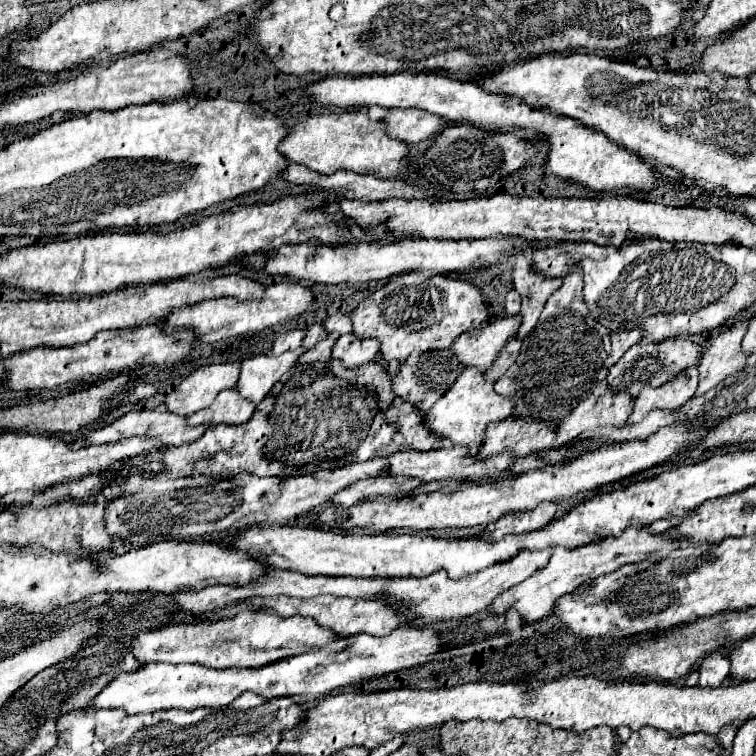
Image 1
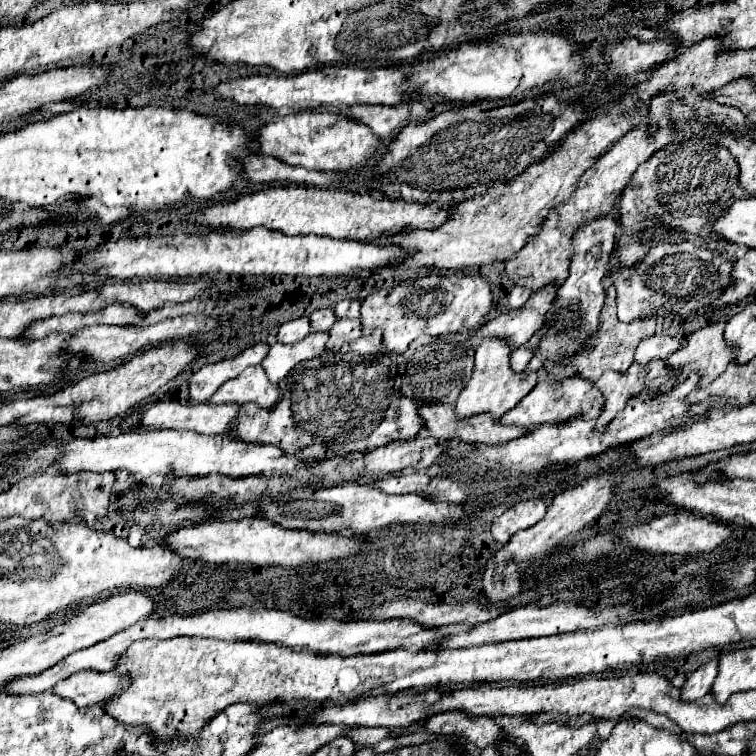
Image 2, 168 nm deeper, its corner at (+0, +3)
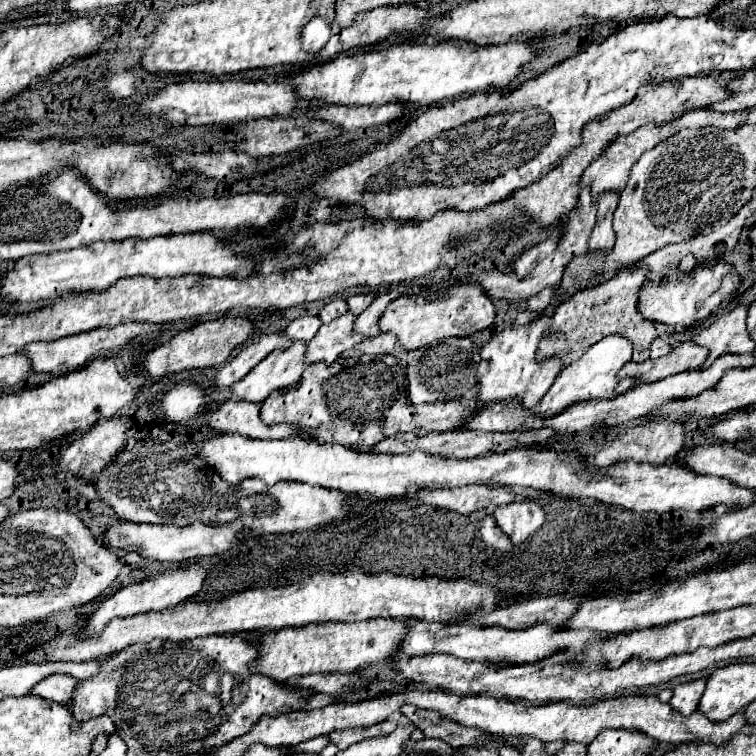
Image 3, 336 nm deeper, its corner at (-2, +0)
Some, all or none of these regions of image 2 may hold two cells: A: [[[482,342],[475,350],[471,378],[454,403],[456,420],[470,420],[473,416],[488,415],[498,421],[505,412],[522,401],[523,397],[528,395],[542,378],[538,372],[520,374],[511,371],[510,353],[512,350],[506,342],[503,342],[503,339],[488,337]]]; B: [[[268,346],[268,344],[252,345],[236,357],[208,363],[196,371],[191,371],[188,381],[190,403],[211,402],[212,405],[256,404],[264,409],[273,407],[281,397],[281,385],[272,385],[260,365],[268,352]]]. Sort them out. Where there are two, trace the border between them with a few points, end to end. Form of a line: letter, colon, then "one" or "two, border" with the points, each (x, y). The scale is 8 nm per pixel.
A: one
B: two, border (259, 365), (247, 367), (238, 375), (228, 379), (210, 397), (210, 401)

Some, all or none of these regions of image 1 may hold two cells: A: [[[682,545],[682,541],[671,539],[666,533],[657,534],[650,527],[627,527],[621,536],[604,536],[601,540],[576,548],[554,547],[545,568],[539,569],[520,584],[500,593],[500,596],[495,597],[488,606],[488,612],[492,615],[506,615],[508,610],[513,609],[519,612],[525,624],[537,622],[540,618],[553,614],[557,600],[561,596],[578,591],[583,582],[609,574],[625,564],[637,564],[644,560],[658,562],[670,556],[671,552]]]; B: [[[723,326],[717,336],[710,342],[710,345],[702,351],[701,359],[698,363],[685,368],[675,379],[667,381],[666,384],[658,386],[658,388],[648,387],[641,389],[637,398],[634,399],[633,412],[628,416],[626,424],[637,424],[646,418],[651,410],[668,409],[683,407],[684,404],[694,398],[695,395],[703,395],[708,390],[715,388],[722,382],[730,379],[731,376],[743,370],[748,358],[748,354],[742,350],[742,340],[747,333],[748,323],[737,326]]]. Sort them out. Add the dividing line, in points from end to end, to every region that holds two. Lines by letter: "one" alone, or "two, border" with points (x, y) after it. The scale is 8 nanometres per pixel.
A: one
B: two, border (699, 362), (697, 367), (698, 381), (696, 394)

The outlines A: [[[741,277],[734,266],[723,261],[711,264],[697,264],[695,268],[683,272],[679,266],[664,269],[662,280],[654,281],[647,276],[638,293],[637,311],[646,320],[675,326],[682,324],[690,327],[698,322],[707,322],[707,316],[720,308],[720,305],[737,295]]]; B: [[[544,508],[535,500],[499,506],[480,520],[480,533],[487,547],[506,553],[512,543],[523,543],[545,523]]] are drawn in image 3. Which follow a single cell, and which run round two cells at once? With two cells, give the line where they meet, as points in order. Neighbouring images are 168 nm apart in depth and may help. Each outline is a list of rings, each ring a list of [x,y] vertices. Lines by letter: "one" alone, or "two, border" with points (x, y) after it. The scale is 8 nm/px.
A: one
B: two, border (490, 512), (496, 525), (512, 542)

